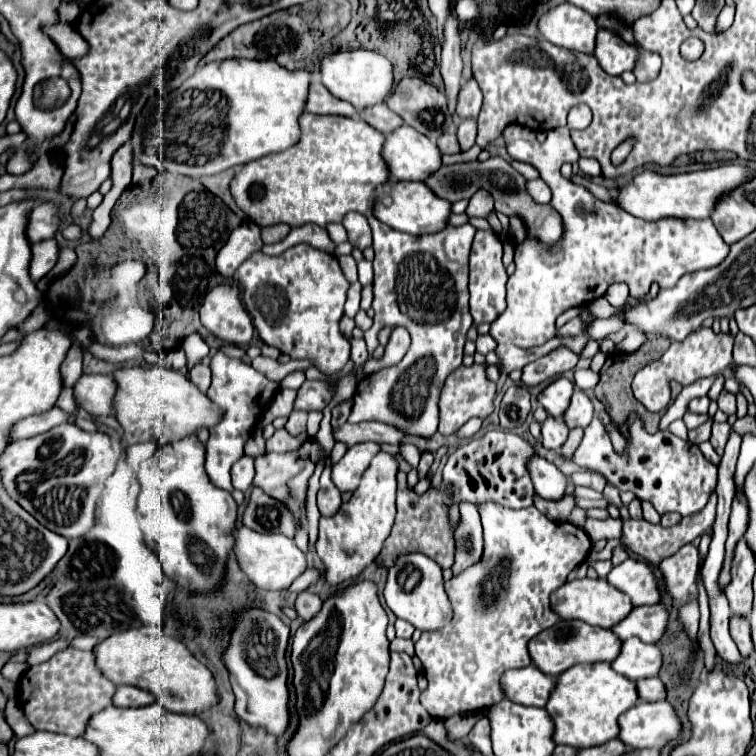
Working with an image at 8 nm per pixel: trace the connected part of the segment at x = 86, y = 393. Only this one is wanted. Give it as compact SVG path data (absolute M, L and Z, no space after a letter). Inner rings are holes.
M82 375L74 387L78 407L94 417L114 417L112 399L116 397L116 381L110 375Z

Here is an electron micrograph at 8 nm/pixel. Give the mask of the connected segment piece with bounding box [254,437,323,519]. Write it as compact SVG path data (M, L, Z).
M309 437L300 449L294 453L264 453L262 457L256 457L256 477L254 477L254 485L264 489L268 495L284 501L290 511L294 513L294 517L300 517L300 511L304 509L306 503L306 487L308 487L308 479L314 473L314 465L316 461L321 459L323 451L315 437Z

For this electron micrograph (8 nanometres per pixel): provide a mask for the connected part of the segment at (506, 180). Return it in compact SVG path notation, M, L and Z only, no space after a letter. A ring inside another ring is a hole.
M490 157L488 161L474 161L474 163L462 163L462 165L444 165L434 175L426 179L426 185L442 199L448 199L452 203L460 199L470 199L478 189L488 189L494 197L494 207L498 213L504 213L508 217L520 217L526 227L528 239L538 239L542 245L552 247L562 239L564 225L560 215L552 209L552 205L540 205L536 203L528 191L526 191L526 179L520 175L508 161L502 157Z

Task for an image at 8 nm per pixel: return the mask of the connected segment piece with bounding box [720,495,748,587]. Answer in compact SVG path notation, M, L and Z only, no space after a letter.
M736 495L734 503L732 503L732 515L730 515L730 523L728 523L728 545L726 545L726 561L720 573L720 585L724 587L730 579L728 579L728 567L732 561L732 553L736 543L742 539L744 531L748 525L748 507L744 501L744 495Z

